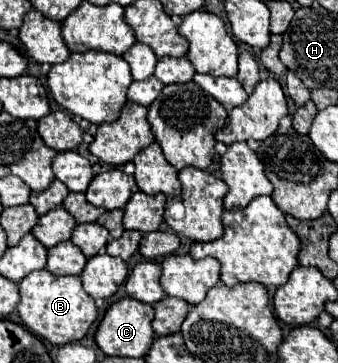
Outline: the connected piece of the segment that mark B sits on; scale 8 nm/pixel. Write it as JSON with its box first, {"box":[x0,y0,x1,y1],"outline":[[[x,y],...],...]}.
{"box":[16,269,98,345],"outline":[[[40,269],[26,275],[18,287],[20,287],[20,303],[16,309],[20,313],[22,325],[36,337],[46,339],[52,345],[66,345],[72,341],[80,341],[98,317],[94,299],[84,293],[80,277],[56,277],[50,271]]]}

